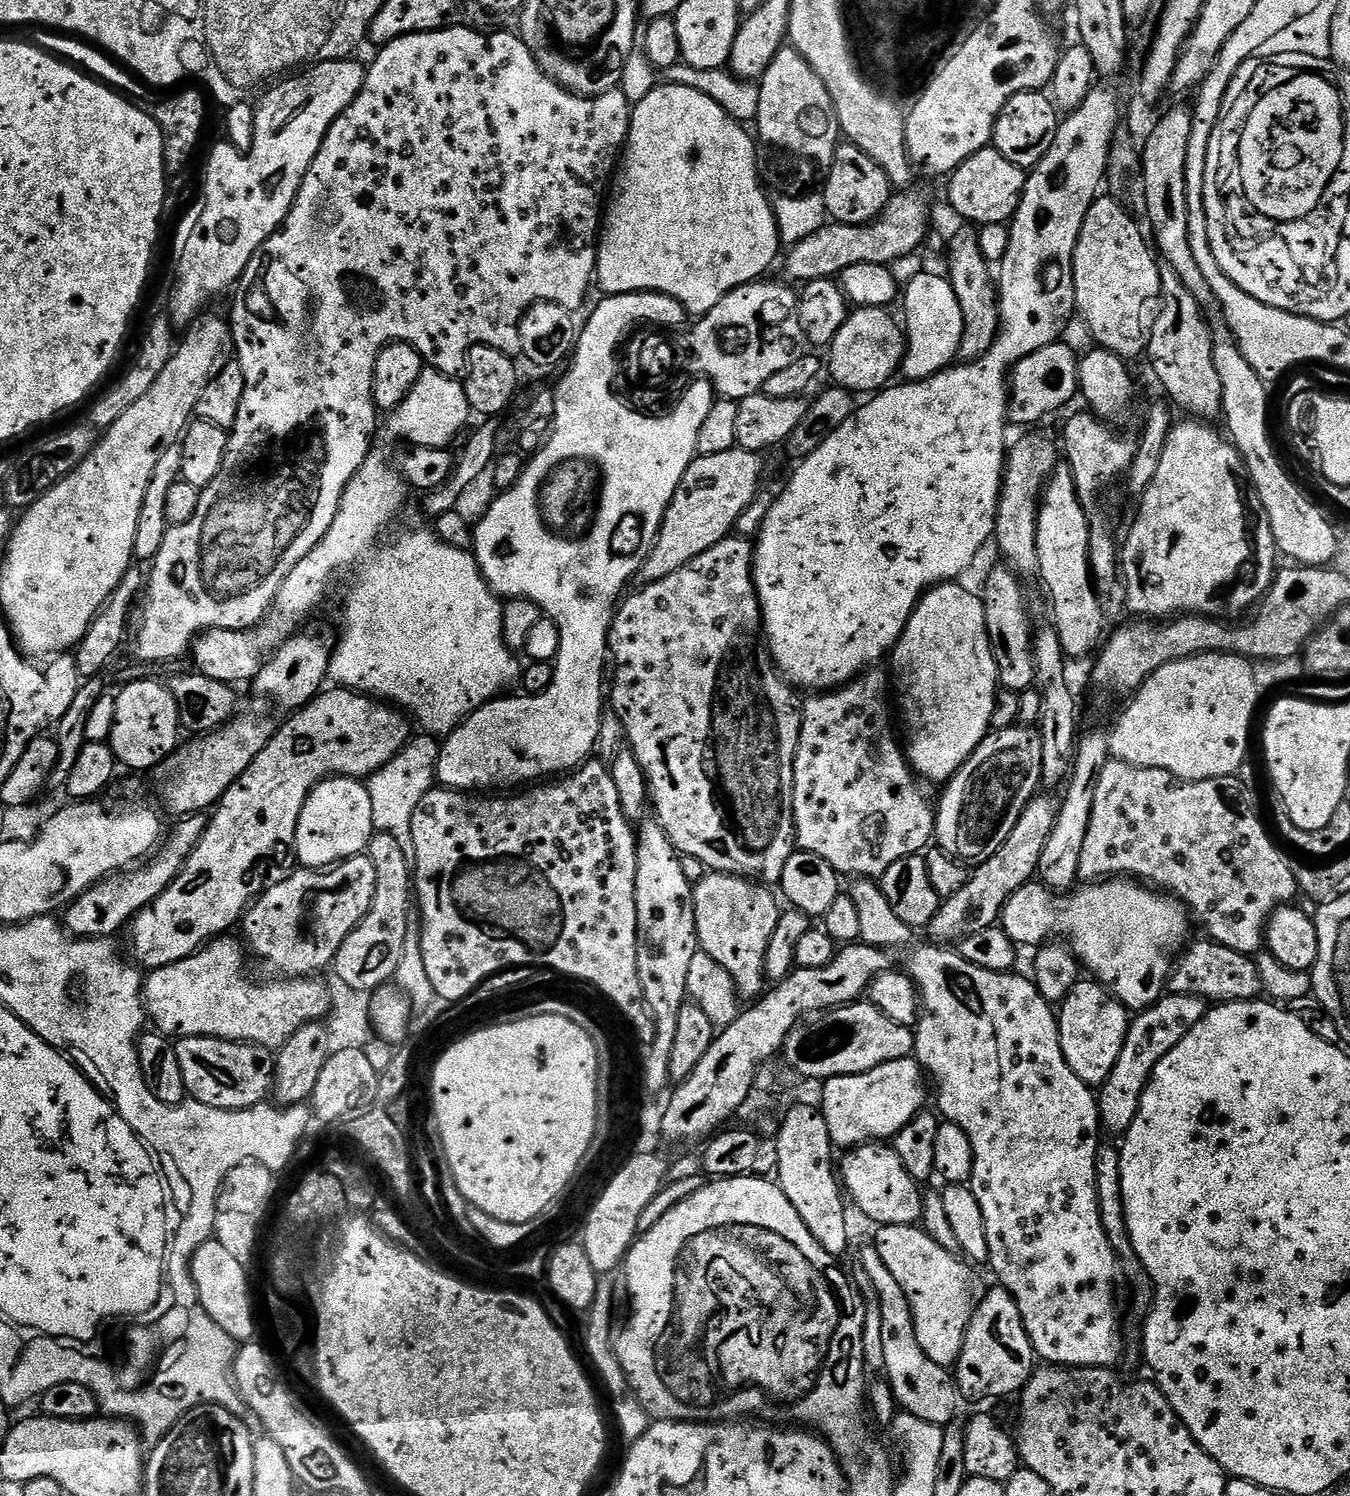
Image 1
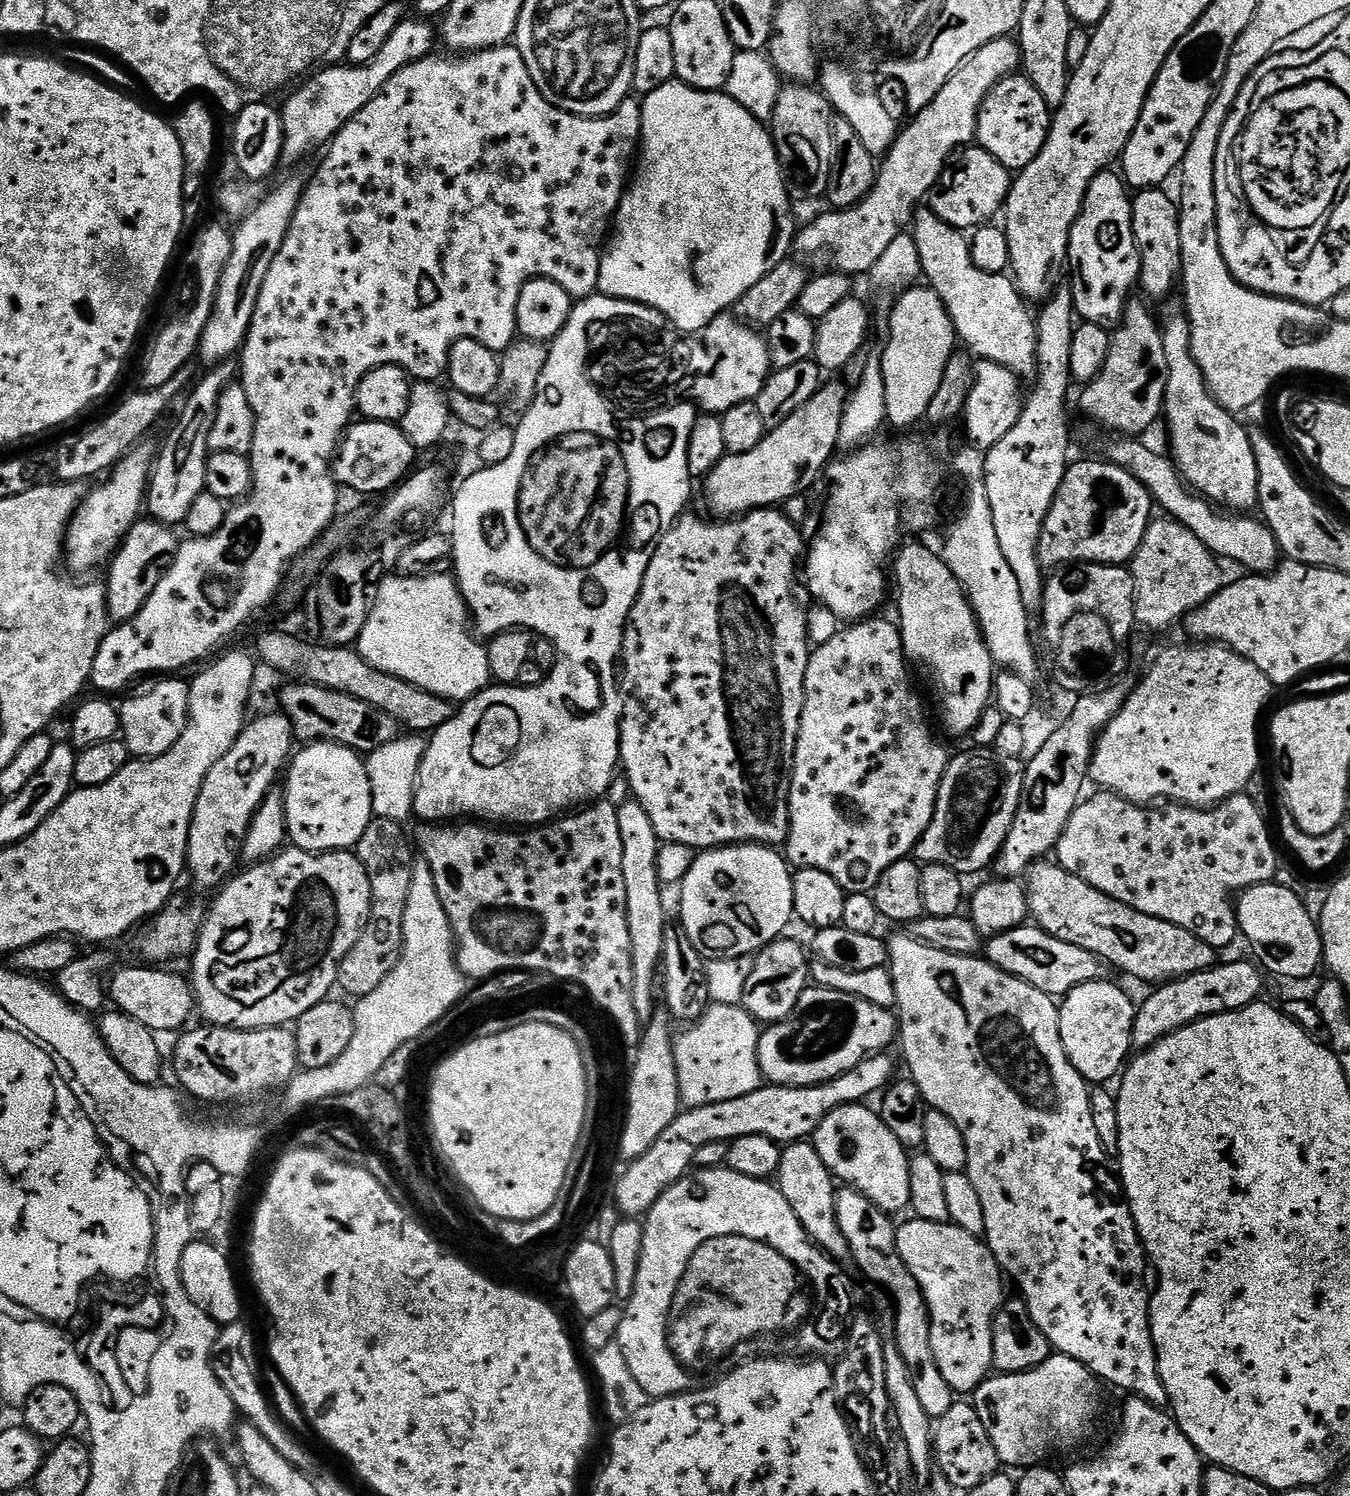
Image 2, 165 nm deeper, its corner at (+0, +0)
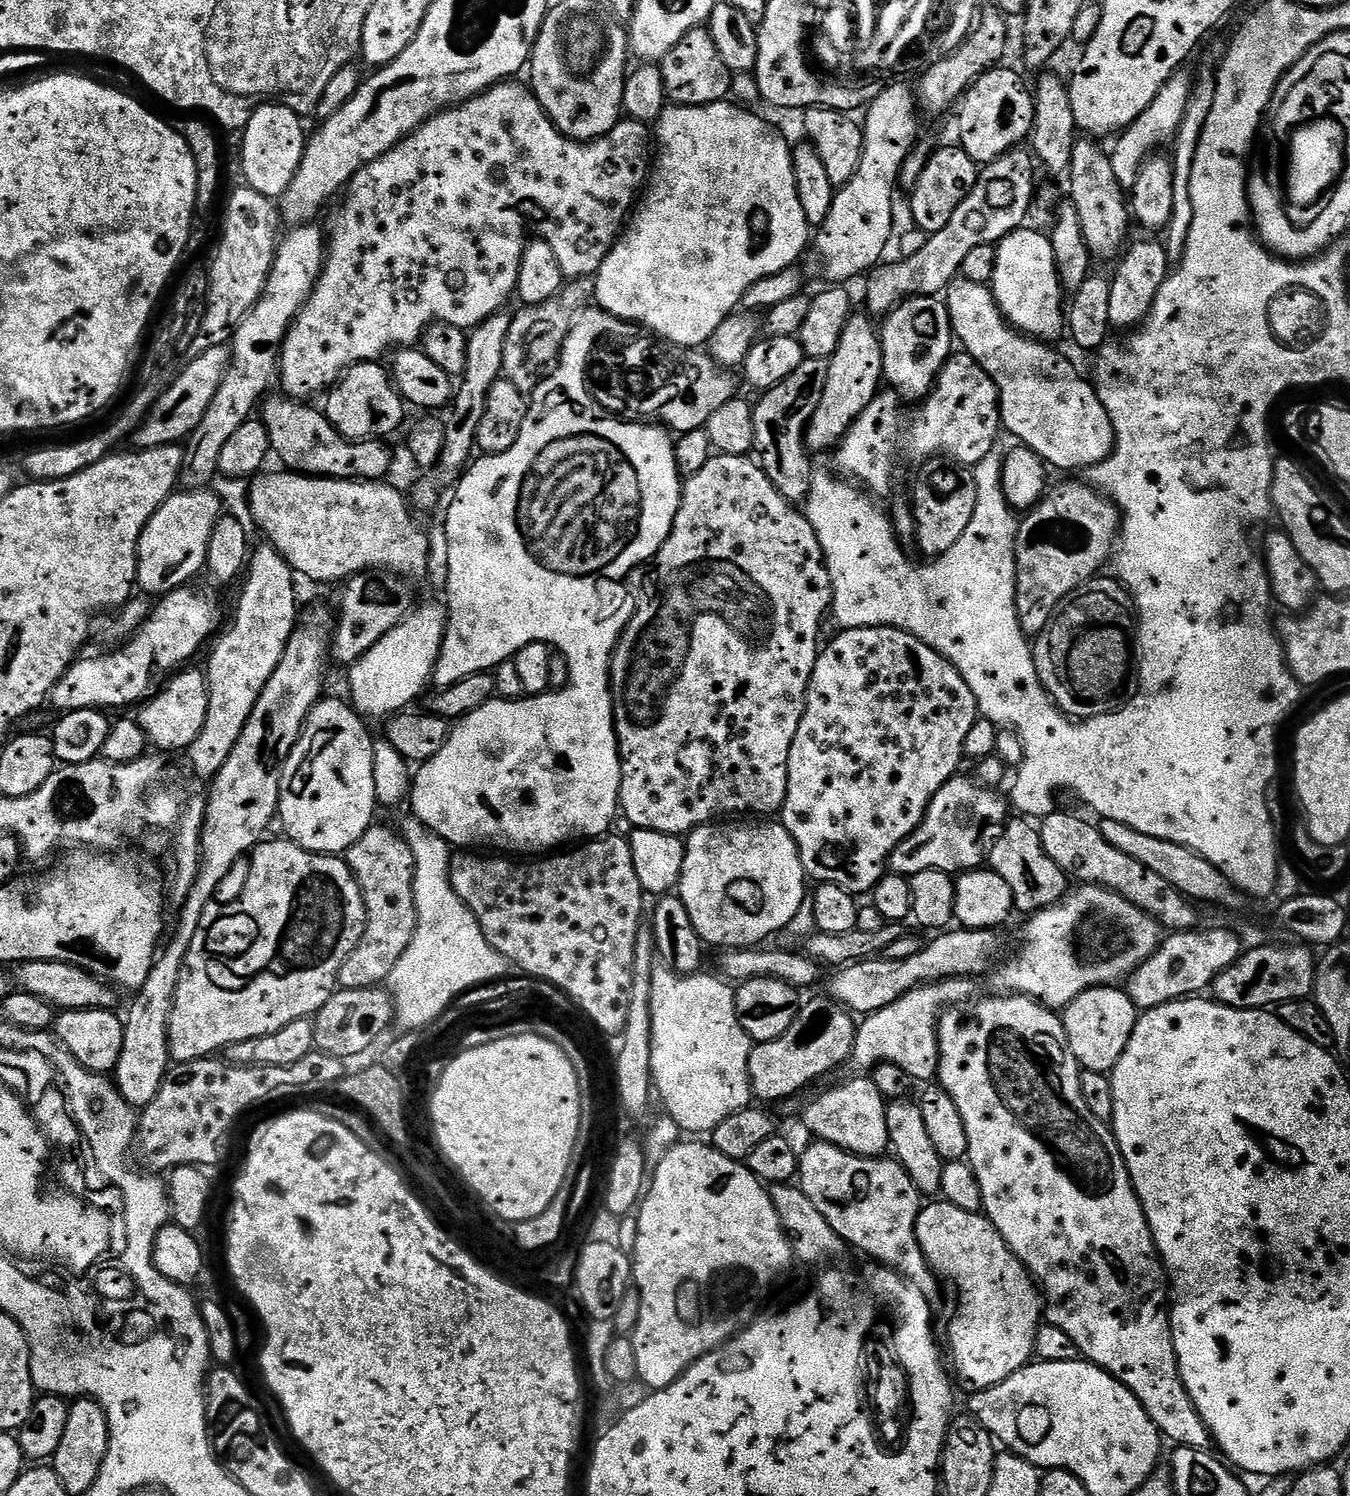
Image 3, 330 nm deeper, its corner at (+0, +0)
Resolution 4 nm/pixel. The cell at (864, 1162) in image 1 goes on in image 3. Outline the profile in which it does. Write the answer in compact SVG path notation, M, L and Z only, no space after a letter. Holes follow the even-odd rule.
M864 1074L855 1078L814 1097L804 1108L804 1128L819 1143L833 1144L856 1156L884 1156L890 1148L886 1130L888 1104L871 1078Z

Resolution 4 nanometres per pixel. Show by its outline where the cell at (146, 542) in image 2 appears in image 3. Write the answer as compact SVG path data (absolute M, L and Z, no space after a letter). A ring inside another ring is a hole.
M180 490L168 497L156 513L146 522L140 535L136 551L136 584L144 592L149 592L155 598L163 598L170 592L183 588L195 578L199 572L205 571L208 562L208 547L210 534L214 534L214 526L220 521L222 509L220 500L212 490Z

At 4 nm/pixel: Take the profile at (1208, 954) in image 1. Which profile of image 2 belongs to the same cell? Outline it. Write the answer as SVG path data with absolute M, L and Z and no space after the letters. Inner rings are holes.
M1051 859L1037 860L1028 869L1026 891L1028 910L1035 927L1062 942L1090 950L1105 965L1113 964L1118 971L1152 984L1148 986L1180 980L1217 963L1217 949L1190 934L1190 930L1182 930L1182 926L1174 926L1174 922L1142 914L1130 905L1102 894L1102 890L1094 890L1094 886L1082 882L1082 878L1070 874Z

